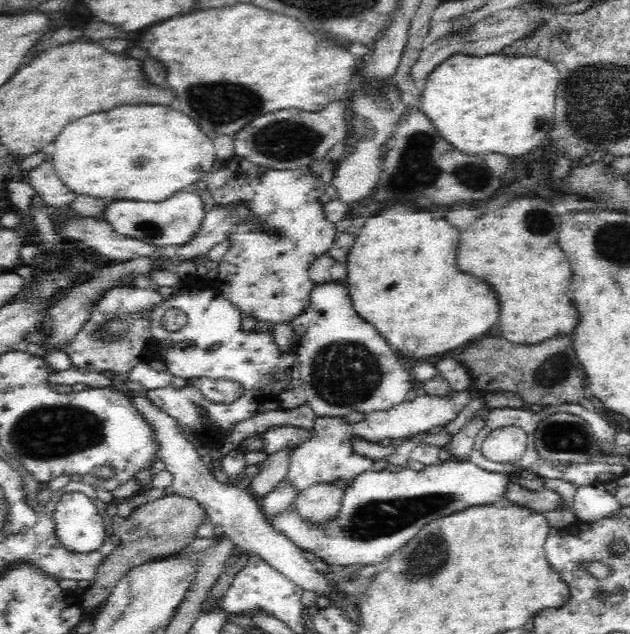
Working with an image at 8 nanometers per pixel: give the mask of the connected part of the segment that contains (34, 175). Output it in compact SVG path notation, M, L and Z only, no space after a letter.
M43 162L29 170L27 180L34 187L34 190L48 206L68 205L76 198L76 193L72 192L58 178L53 164Z

